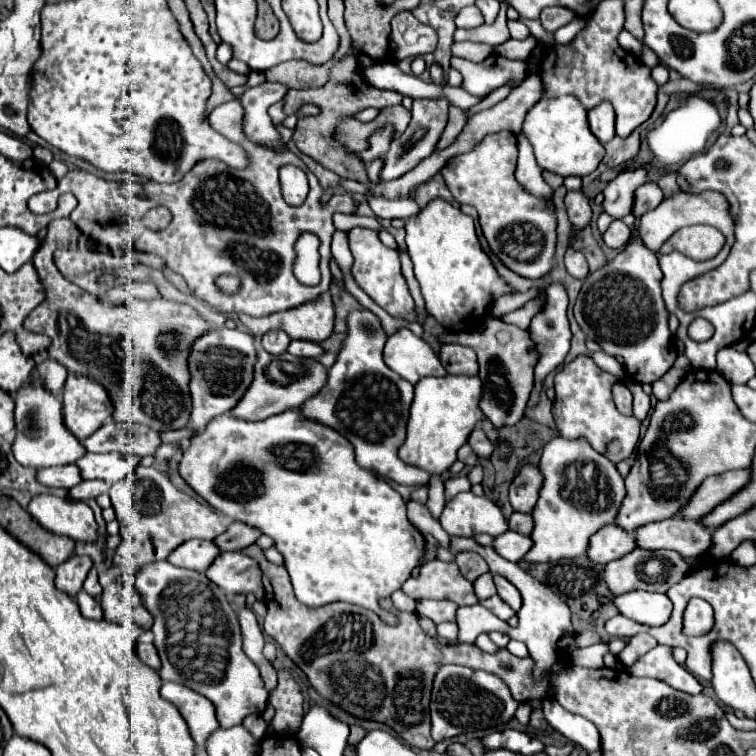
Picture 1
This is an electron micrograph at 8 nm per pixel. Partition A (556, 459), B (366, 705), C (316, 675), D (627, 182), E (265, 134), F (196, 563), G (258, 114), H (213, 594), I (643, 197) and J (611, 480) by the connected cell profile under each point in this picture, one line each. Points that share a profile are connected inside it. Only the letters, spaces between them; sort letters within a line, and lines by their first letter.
A J
B C
D
E G
F
H
I

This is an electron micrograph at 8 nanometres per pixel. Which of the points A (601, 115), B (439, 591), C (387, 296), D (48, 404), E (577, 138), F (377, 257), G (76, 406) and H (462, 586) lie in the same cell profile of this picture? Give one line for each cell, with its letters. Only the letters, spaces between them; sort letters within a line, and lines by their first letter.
A
B H
C F
D
E
G

